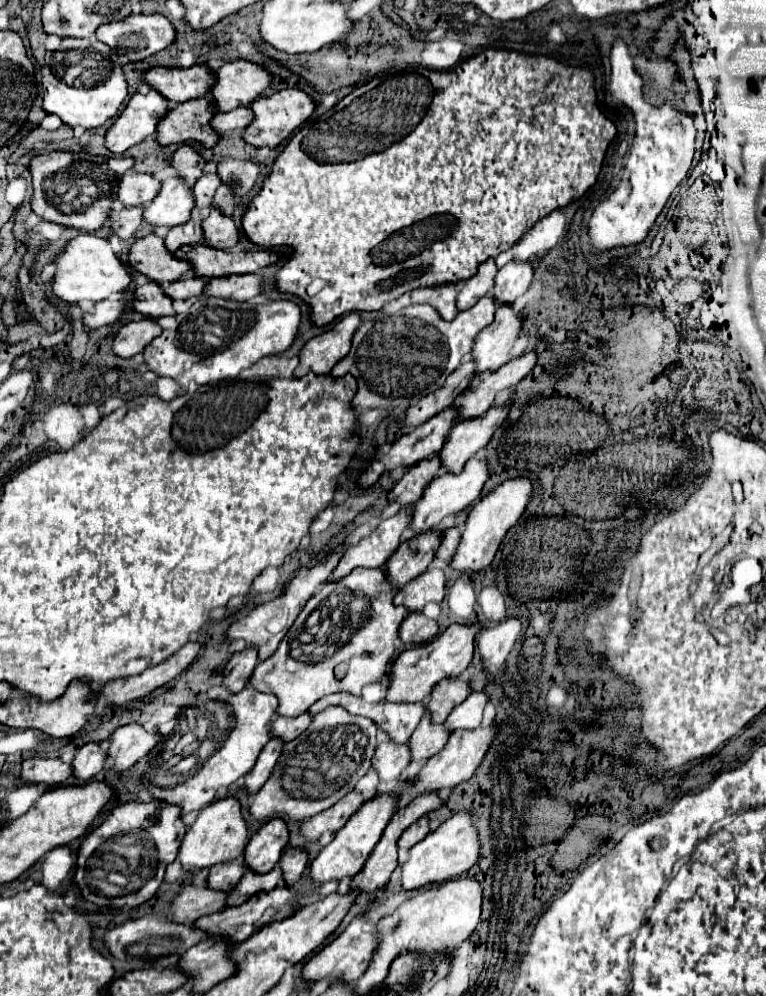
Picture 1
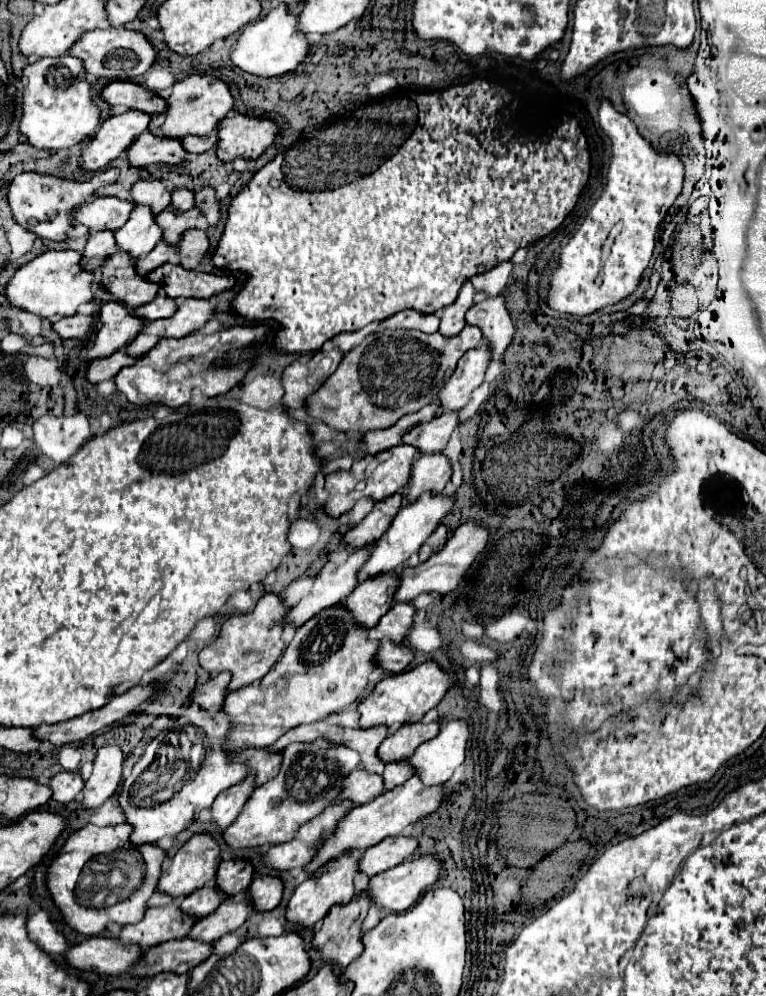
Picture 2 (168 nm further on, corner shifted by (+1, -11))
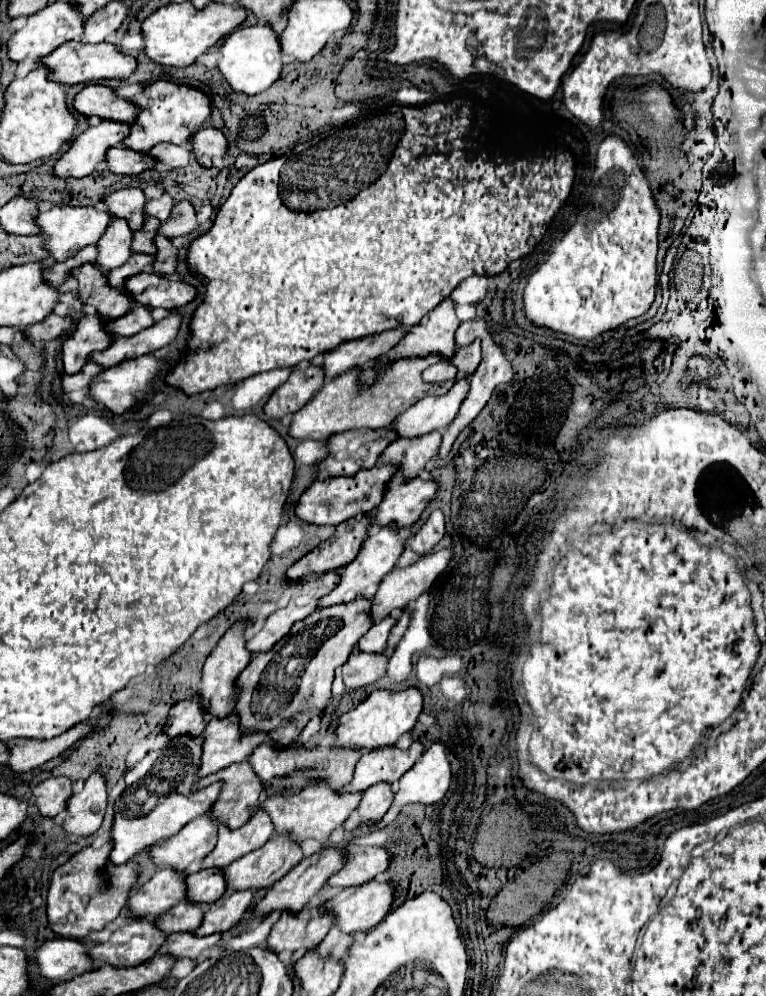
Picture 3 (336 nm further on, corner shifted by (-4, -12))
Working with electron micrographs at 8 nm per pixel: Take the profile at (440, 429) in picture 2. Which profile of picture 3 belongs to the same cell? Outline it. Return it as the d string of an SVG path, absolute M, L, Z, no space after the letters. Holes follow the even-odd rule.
M428 432L416 438L398 438L384 450L380 462L398 464L404 478L412 478L426 468L426 462L432 456L438 456L440 444L442 444L440 432Z

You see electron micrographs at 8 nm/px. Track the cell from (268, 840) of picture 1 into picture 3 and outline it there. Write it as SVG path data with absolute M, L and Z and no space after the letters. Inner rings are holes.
M222 868L194 872L186 878L186 884L188 884L188 896L200 904L210 904L226 894L226 878Z

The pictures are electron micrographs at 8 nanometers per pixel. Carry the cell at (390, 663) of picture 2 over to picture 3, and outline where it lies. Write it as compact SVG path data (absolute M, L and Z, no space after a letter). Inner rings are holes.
M352 654L348 662L342 666L342 678L348 688L362 688L378 678L386 676L388 656L382 654Z

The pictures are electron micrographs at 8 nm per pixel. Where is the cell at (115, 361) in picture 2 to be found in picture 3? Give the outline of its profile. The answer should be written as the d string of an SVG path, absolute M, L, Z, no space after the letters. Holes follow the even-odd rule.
M92 360L78 372L78 374L64 374L62 376L62 386L66 392L72 392L72 390L80 390L80 388L88 388L90 386L90 380L94 380L94 376L98 376L98 372L102 372L104 368L100 368L100 364L92 364Z

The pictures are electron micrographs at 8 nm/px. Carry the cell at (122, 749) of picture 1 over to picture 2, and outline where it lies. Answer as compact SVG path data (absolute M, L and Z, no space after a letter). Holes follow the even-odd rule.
M101 747L95 761L93 773L83 789L83 809L97 809L103 805L119 787L123 773L123 753L119 747Z

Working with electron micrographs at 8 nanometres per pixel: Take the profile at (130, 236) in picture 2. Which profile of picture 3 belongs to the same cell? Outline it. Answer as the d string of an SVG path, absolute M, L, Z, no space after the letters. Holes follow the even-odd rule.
M114 220L106 234L98 240L98 258L96 264L102 270L112 270L118 268L122 264L126 264L126 260L134 254L130 252L130 240L132 240L134 232L130 232L130 226L126 224L126 220Z

